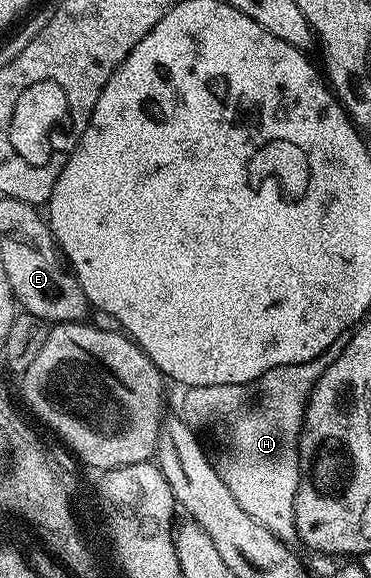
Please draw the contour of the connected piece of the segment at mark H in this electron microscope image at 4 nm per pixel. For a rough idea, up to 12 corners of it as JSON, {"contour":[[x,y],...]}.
{"contour":[[343,355],[267,371],[250,390],[194,385],[180,412],[229,420],[221,477],[280,541],[297,536],[306,400]]}

